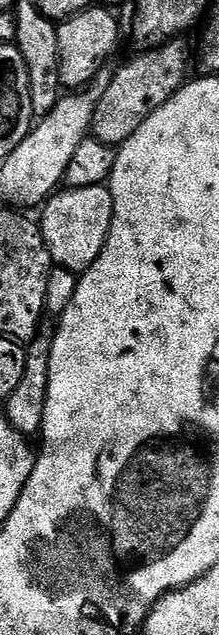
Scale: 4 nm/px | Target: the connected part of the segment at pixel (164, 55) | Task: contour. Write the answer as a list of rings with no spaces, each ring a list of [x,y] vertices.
[[[161,45],[156,49],[148,50],[131,60],[126,67],[118,66],[114,73],[111,85],[103,93],[99,105],[95,108],[92,138],[98,139],[100,143],[120,145],[128,141],[135,129],[155,113],[167,101],[185,86],[187,76],[185,70],[191,67],[191,59],[184,55],[177,45]]]

